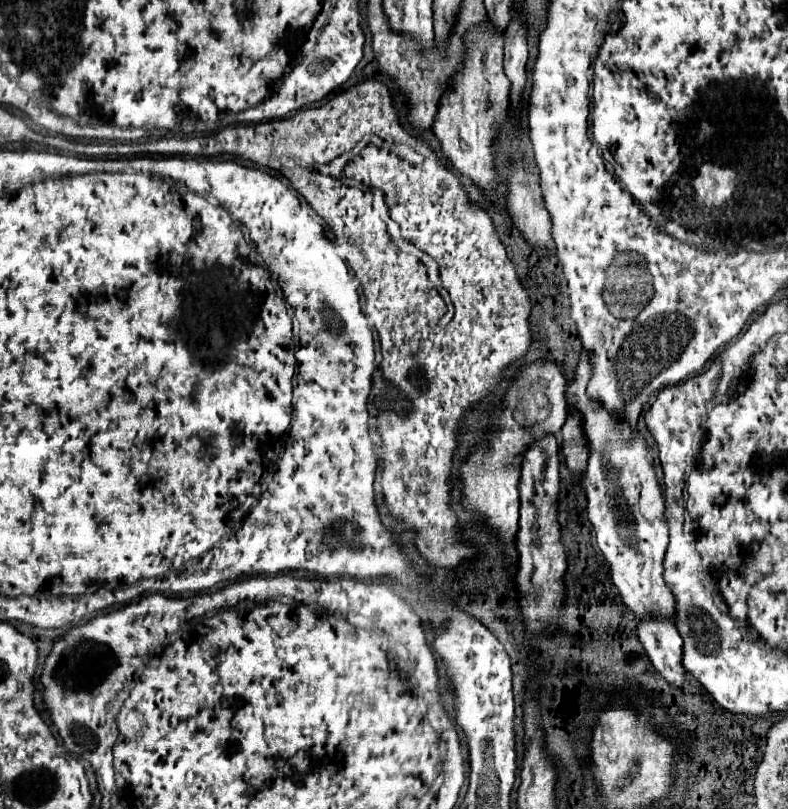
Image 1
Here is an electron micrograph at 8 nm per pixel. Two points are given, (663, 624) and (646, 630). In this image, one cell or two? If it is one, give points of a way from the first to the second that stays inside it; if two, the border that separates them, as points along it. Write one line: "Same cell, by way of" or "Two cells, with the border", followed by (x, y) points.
Same cell, by way of (654, 626)

